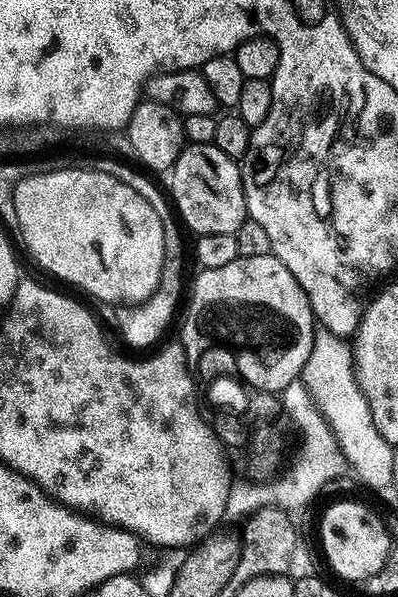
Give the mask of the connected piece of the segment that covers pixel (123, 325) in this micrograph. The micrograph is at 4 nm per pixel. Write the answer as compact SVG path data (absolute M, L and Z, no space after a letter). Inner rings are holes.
M99 157L94 160L93 167L94 170L101 173L109 173L109 177L117 177L117 181L125 181L125 185L129 185L129 189L133 189L133 193L141 193L141 197L145 197L145 201L149 201L149 205L159 203L159 207L163 207L163 213L159 209L154 210L157 217L161 217L161 225L165 225L165 228L167 228L167 219L169 219L173 231L179 231L175 237L169 237L169 233L173 235L173 231L165 229L165 257L163 258L163 272L159 278L157 289L144 303L123 305L116 310L119 311L116 313L115 319L119 322L120 337L131 347L152 346L151 348L154 348L164 338L162 335L170 329L171 322L175 319L175 310L178 307L180 310L181 300L185 295L185 283L183 287L183 244L185 243L185 235L181 230L180 220L177 217L169 217L169 213L173 210L172 204L164 192L159 192L158 185L151 180L154 178L142 170L139 170L140 172L134 171L127 163L130 162L119 157ZM179 298L181 298L180 303Z

